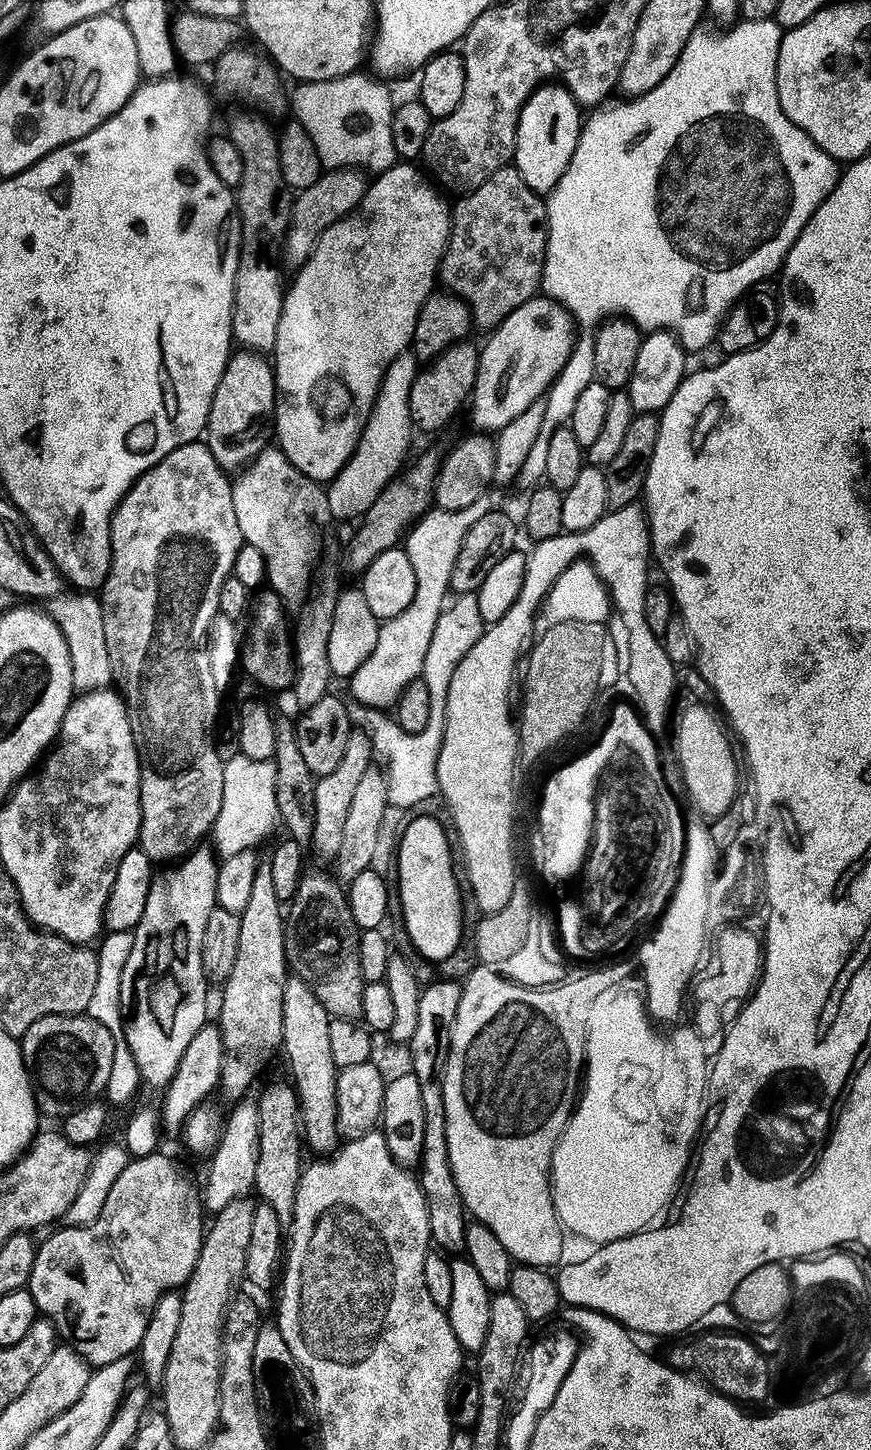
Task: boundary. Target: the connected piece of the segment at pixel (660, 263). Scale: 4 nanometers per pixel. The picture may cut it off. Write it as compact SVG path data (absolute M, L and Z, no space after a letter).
M741 19L727 30L729 32L703 32L703 30L693 32L678 62L674 62L670 74L666 74L666 78L662 78L662 82L658 82L654 90L624 102L628 104L616 104L613 108L604 106L593 111L596 113L589 120L587 117L583 121L580 140L576 144L570 166L547 197L548 249L544 255L542 288L551 299L557 304L563 304L572 313L579 327L581 324L590 330L581 340L579 337L566 366L556 375L546 393L545 420L515 479L515 483L521 484L524 490L531 490L544 480L550 438L556 433L556 429L565 427L571 421L574 406L578 403L582 390L586 390L586 386L594 378L592 371L596 333L592 330L600 328L609 318L634 318L636 327L641 330L667 330L673 333L686 350L704 348L711 340L713 343L717 339L728 309L749 290L755 289L759 285L756 284L759 280L766 279L775 268L777 271L783 265L784 257L791 250L794 241L800 237L800 231L807 226L809 218L818 211L820 203L836 189L836 184L840 181L842 168L838 161L821 150L798 125L790 122L790 118L786 118L780 105L776 89L776 63L782 35L780 25L775 19Z

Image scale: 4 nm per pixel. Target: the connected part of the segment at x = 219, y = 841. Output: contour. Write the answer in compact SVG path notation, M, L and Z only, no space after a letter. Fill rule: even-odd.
M242 755L224 762L222 810L218 810L216 825L210 833L211 839L216 839L215 851L225 858L239 851L255 849L277 824L275 763L272 760L251 760Z

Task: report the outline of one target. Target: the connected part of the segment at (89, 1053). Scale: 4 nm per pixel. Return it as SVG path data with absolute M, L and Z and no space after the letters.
M73 1014L70 1016L47 1016L38 1018L30 1030L19 1037L20 1053L24 1055L24 1064L28 1067L28 1075L34 1085L36 1093L36 1107L48 1116L63 1118L69 1116L74 1108L79 1108L95 1101L96 1096L105 1091L110 1082L110 1070L114 1066L114 1046L117 1037L102 1026L94 1017L87 1014Z

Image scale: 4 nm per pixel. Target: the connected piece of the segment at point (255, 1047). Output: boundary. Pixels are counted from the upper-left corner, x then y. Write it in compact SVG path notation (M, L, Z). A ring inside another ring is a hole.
M260 862L254 875L250 898L246 908L239 914L238 952L234 968L227 981L222 985L224 993L220 996L220 1047L224 1049L224 1061L220 1064L219 1095L231 1102L239 1101L249 1095L248 1087L260 1076L260 1071L272 1060L275 1052L281 1051L284 1043L284 1023L282 1022L282 1002L284 1001L284 983L290 979L290 962L284 956L285 909L278 893L274 891L274 878L270 878L270 866Z

